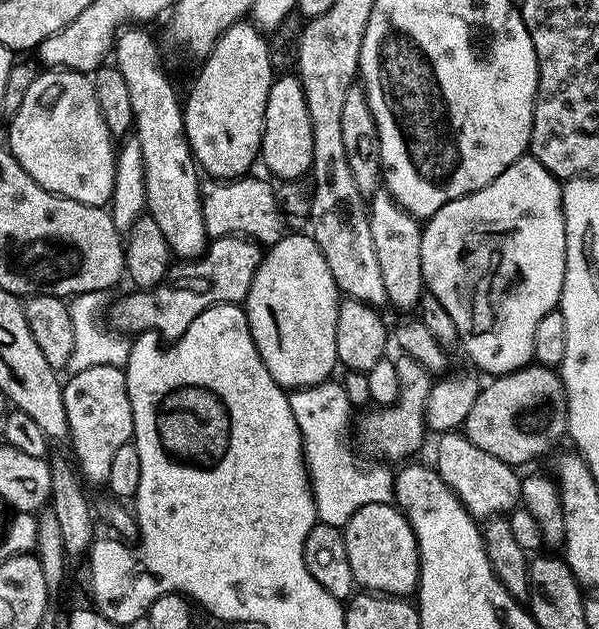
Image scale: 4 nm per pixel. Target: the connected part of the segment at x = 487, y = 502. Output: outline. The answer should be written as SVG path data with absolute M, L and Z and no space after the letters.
M463 432L442 434L436 440L437 474L449 485L451 492L455 492L472 518L488 520L505 516L521 502L522 475L514 467L491 456L491 452L483 452L483 448L475 448L475 444L471 444Z

